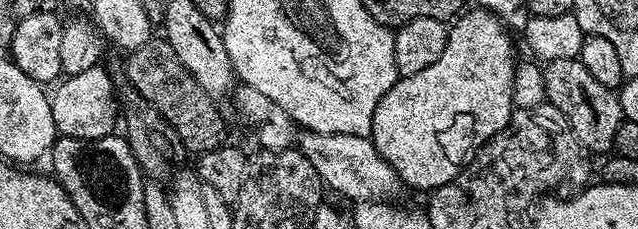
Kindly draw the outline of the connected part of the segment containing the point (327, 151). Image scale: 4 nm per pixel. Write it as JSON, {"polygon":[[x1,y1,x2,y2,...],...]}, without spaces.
{"polygon":[[303,131,298,134,297,148,313,163,317,175,321,175,324,186,343,197,348,197,352,203,360,202,390,202,401,190,401,182,397,171,385,163,385,159,377,151,370,137,358,137,357,135,341,135,340,133,312,133]]}

